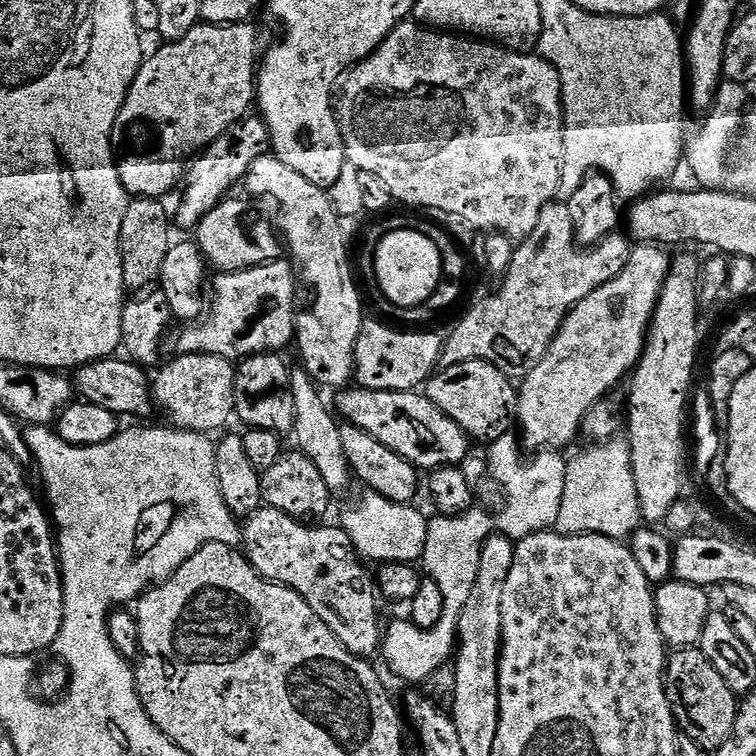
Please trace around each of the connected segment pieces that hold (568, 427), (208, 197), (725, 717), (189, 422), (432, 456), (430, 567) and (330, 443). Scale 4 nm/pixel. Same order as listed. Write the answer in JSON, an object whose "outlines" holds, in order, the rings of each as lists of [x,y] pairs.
{"outlines":[[[[640,244],[633,247],[630,262],[626,262],[626,270],[618,274],[610,282],[606,282],[594,294],[590,294],[568,313],[562,322],[552,345],[546,350],[542,362],[530,370],[518,388],[516,401],[516,418],[518,432],[522,437],[525,449],[533,448],[533,453],[545,449],[564,450],[567,444],[581,435],[584,420],[588,412],[599,400],[605,399],[608,392],[620,379],[627,377],[635,369],[640,356],[644,353],[644,341],[648,334],[648,326],[652,323],[652,311],[660,297],[662,286],[668,277],[670,256],[663,247],[655,244]]],[[[249,114],[244,119],[234,122],[230,130],[222,130],[222,134],[218,134],[218,138],[214,138],[214,142],[199,153],[187,169],[186,183],[183,185],[184,197],[181,198],[176,212],[174,208],[175,227],[195,230],[210,214],[210,210],[214,210],[214,206],[221,204],[231,193],[228,191],[235,184],[239,185],[243,181],[248,175],[250,166],[254,166],[258,158],[269,155],[271,146],[272,139],[268,133],[268,127],[256,114]]],[[[699,647],[682,648],[673,651],[667,657],[664,669],[664,689],[676,719],[677,729],[683,735],[689,736],[695,744],[709,750],[721,748],[727,742],[734,730],[738,697],[730,690],[730,686],[726,686],[722,674],[718,674],[718,670],[714,670],[714,666],[710,666],[710,658],[706,658],[706,654],[700,651]]],[[[177,355],[175,359],[173,364],[165,363],[155,373],[155,403],[159,407],[161,404],[172,415],[171,423],[177,429],[201,434],[212,434],[208,432],[216,431],[219,433],[219,428],[228,419],[233,419],[236,410],[238,389],[233,361],[224,360],[220,356]]],[[[348,386],[335,396],[334,408],[341,421],[360,427],[382,446],[390,446],[394,454],[409,460],[417,470],[451,468],[465,463],[470,437],[460,429],[458,422],[442,414],[423,391],[395,392]]],[[[474,506],[460,516],[437,515],[429,519],[426,548],[422,556],[425,573],[438,582],[442,592],[442,616],[433,627],[422,629],[409,619],[396,620],[385,627],[381,637],[381,655],[390,671],[406,682],[422,682],[434,675],[453,657],[457,637],[457,623],[470,598],[481,566],[481,550],[495,531],[491,516]]],[[[303,370],[293,371],[291,390],[294,394],[294,414],[296,415],[295,447],[303,452],[306,458],[310,458],[310,462],[314,462],[314,466],[318,466],[322,479],[326,481],[326,486],[332,493],[340,494],[340,492],[346,491],[352,482],[354,483],[354,475],[342,448],[340,424],[333,409],[329,405],[329,409],[324,405],[324,400],[320,397],[321,389],[316,381]]]]}

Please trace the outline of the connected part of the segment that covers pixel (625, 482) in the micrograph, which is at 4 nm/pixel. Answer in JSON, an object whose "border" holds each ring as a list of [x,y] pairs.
{"border":[[[624,438],[605,440],[592,447],[596,448],[588,448],[581,456],[567,461],[566,486],[555,531],[564,536],[605,536],[611,540],[627,541],[642,524],[638,486],[632,469],[632,448]]]}

